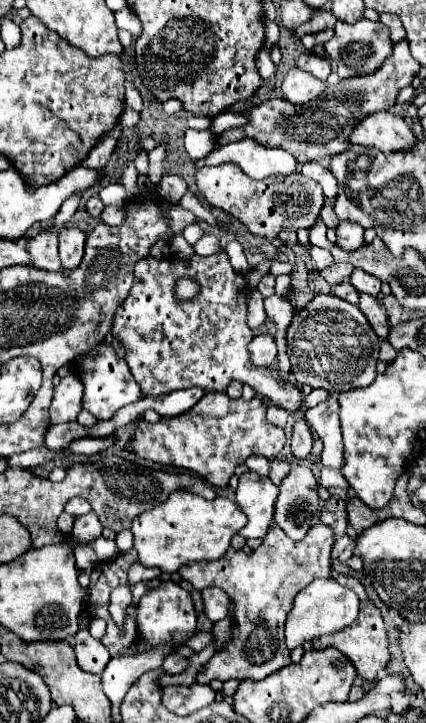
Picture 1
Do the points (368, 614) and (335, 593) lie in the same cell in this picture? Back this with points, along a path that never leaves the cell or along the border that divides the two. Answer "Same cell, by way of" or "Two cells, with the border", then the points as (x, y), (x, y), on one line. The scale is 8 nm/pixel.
Two cells, with the border (312, 641), (315, 638), (347, 629), (349, 626), (354, 625), (355, 620), (358, 618), (360, 608), (359, 597), (350, 588), (341, 586), (336, 579)

